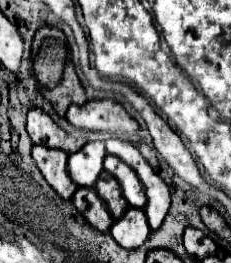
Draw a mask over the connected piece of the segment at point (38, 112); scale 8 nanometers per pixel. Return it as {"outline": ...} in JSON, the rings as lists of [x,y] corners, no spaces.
{"outline":[[[29,108],[27,112],[27,132],[33,140],[33,144],[41,144],[47,148],[59,148],[69,154],[77,152],[83,144],[87,144],[87,138],[77,138],[67,134],[63,128],[59,128],[49,114],[45,114],[41,108]]]}

